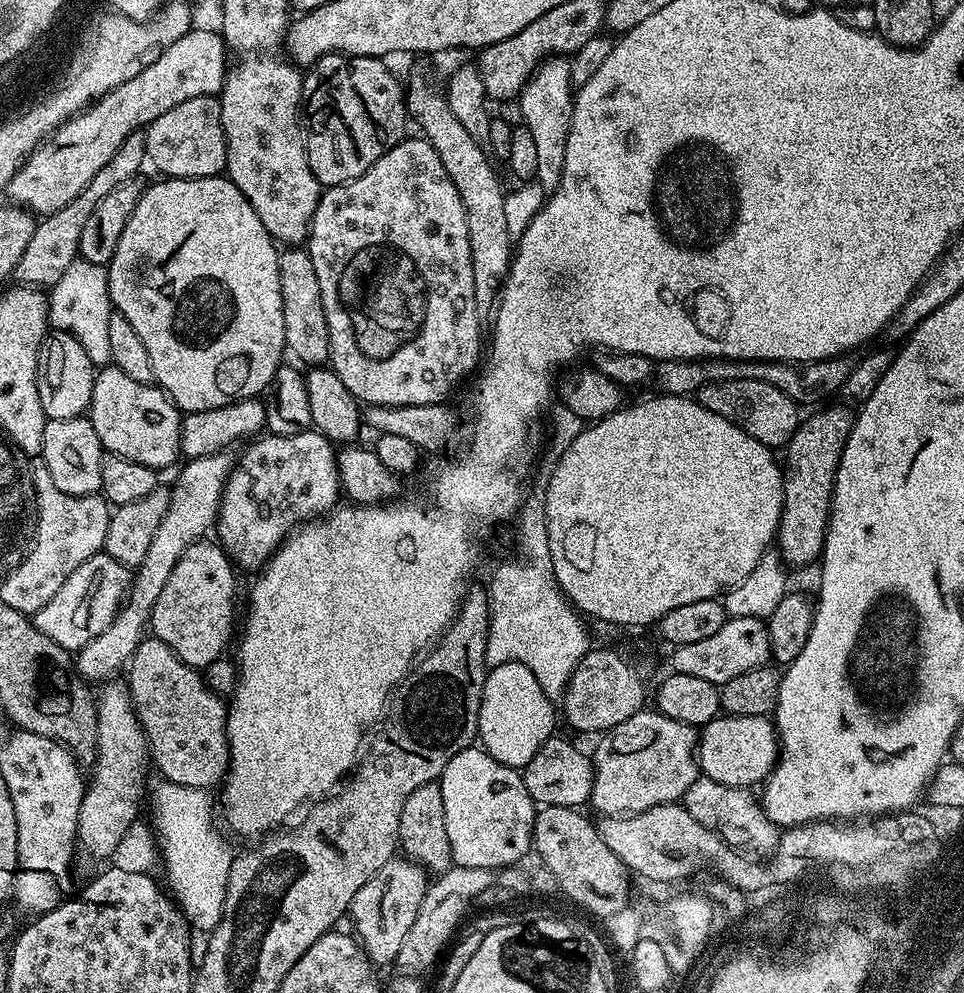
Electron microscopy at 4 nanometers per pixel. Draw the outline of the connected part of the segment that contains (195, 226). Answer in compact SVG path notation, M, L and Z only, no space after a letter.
M227 175L203 176L193 180L179 178L161 179L161 184L152 184L140 193L140 201L134 206L134 214L126 222L122 234L118 238L118 250L114 250L114 258L106 265L108 269L108 293L112 299L113 309L121 312L134 326L138 338L146 345L146 354L150 354L150 366L155 383L168 394L169 400L180 409L181 413L214 410L235 400L250 400L259 397L260 391L271 385L276 371L280 369L282 357L285 355L284 327L282 326L282 290L278 286L278 251L277 241L262 226L262 218L254 214L254 206L234 186Z

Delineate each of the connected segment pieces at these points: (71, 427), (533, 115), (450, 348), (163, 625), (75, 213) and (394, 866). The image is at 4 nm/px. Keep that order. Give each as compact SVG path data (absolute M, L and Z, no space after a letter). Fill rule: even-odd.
M87 415L61 420L48 420L44 425L42 459L50 470L50 478L58 490L75 496L94 496L100 492L102 476L100 462L106 455L100 444L98 430L94 430Z
M564 58L549 59L528 81L528 85L521 90L518 97L524 120L522 124L534 138L535 153L538 154L534 180L541 184L548 194L556 191L562 178L562 162L566 162L566 138L570 138L573 99L572 66Z
M405 138L390 150L386 150L386 154L382 154L382 158L378 158L378 162L374 162L374 166L366 170L366 174L345 184L325 187L314 210L312 227L308 230L306 250L314 262L314 270L318 274L318 286L322 290L322 306L326 310L326 326L330 330L330 367L338 374L338 378L342 378L342 386L346 386L346 390L350 390L350 394L357 400L365 405L382 406L442 404L449 399L447 396L451 394L452 387L463 376L471 377L477 371L482 360L482 348L480 352L482 314L474 302L474 266L470 262L470 234L466 234L466 206L462 206L462 198L458 196L454 182L450 182L450 174L446 174L442 158L438 158L434 146L427 140Z
M201 538L189 546L178 558L174 570L170 570L170 578L167 579L162 594L158 594L158 602L154 602L150 632L155 639L166 642L166 646L170 646L170 650L174 650L174 654L178 654L182 662L186 662L186 666L203 670L206 666L210 666L210 662L225 655L227 648L224 647L232 636L232 611L236 608L235 574L237 575L228 553L219 543L208 538Z
M132 132L130 138L126 138L126 142L122 142L122 146L118 146L114 158L110 158L110 162L106 162L106 166L102 166L102 170L98 170L98 174L94 174L94 178L90 178L90 182L86 182L86 186L82 186L82 190L78 190L78 195L72 201L66 202L66 206L62 206L62 210L54 210L37 223L34 238L30 238L29 244L26 245L26 251L22 254L16 267L15 279L20 279L17 281L24 286L56 284L58 278L62 278L62 274L66 274L66 266L70 266L70 262L78 259L82 226L86 226L90 214L94 214L94 206L98 206L98 202L102 202L102 198L106 198L106 194L110 194L110 190L118 190L118 186L137 179L141 175L140 167L145 167L147 159L148 151L144 141L144 132Z
M393 858L354 894L350 909L351 931L373 965L391 965L395 961L398 950L402 950L402 942L406 942L406 934L410 934L410 926L414 926L414 918L418 918L418 906L422 906L422 898L426 898L429 883L429 873L420 865L407 858Z

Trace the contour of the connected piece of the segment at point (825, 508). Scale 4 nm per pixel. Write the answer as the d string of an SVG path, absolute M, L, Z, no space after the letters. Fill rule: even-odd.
M823 408L816 410L821 410L821 412L816 412L813 416L805 415L801 419L800 425L794 430L794 434L788 439L788 443L782 452L782 455L785 456L785 460L782 460L784 509L780 515L780 524L776 528L775 543L778 545L779 555L785 565L788 566L812 563L815 565L823 557L828 519L832 513L832 491L836 481L838 462L842 458L842 450L846 446L848 435L852 429L853 409Z

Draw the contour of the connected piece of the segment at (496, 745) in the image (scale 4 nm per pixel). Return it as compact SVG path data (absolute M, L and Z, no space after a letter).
M508 662L491 667L485 675L482 706L479 707L479 743L499 764L523 769L555 733L558 714L554 708L553 701L528 666Z

